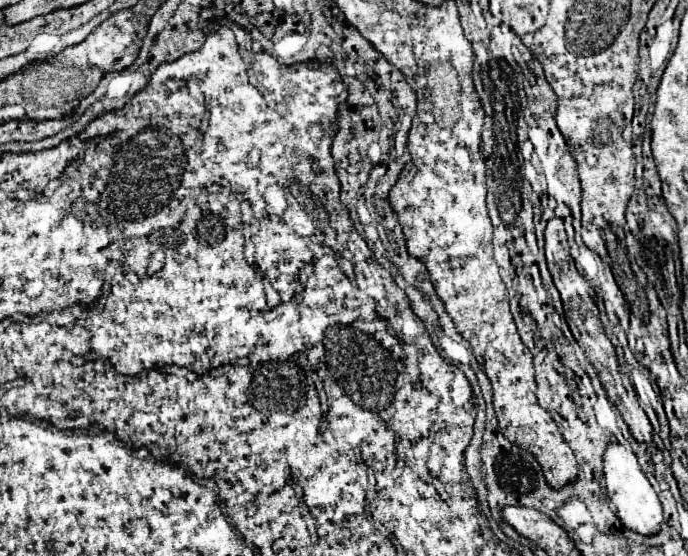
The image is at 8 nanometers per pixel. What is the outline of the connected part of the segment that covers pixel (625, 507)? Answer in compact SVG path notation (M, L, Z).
M609 442L603 454L603 472L605 472L605 484L607 484L607 494L611 502L617 506L617 516L633 532L639 534L655 534L661 528L663 522L663 512L661 512L661 502L657 498L657 492L649 484L647 476L643 474L637 456L633 454L629 444L621 442Z

